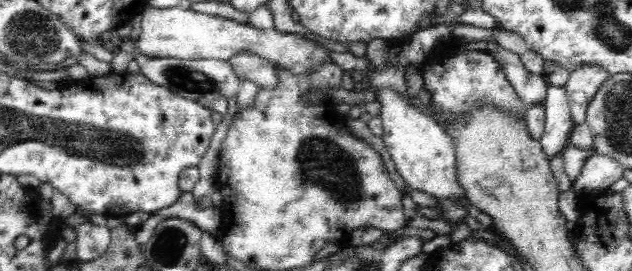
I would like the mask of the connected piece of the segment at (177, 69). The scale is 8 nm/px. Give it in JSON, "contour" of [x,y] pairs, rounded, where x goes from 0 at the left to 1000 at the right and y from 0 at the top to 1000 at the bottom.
{"contour":[[[218,188],[210,199],[210,221],[222,244],[223,269],[228,273],[239,306],[250,310],[252,321],[264,325],[269,339],[299,369],[316,373],[316,365],[328,365],[339,380],[339,373],[345,373],[345,365],[356,365],[356,373],[367,384],[370,358],[383,336],[383,288],[369,258],[366,232],[358,229],[358,221],[241,218]]]}

